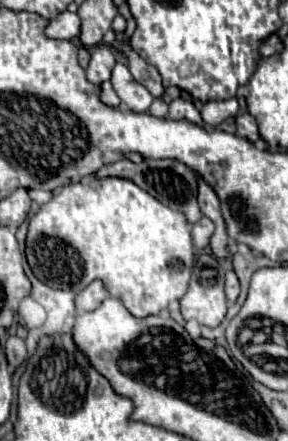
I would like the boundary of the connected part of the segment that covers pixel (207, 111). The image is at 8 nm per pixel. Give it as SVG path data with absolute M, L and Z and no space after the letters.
M230 98L230 100L210 100L202 106L200 110L204 124L216 128L218 124L222 124L226 118L232 118L238 114L238 100Z

